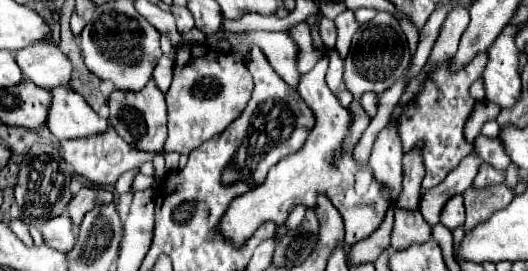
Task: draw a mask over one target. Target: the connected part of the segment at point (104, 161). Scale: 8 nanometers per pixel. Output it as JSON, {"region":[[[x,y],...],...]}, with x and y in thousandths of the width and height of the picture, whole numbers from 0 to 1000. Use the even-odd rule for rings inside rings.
{"region":[[[214,465],[203,472],[203,487],[184,494],[180,509],[150,509],[150,517],[127,517],[119,524],[119,554],[123,554],[123,598],[138,613],[138,627],[153,649],[161,649],[165,664],[180,672],[180,679],[218,679],[222,657],[256,620],[267,613],[278,590],[290,590],[292,565],[259,561],[256,546],[248,546],[222,487]]]}

